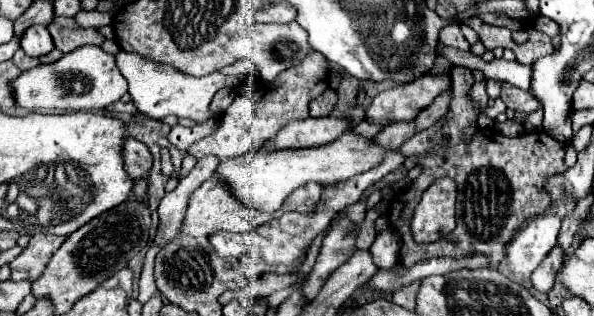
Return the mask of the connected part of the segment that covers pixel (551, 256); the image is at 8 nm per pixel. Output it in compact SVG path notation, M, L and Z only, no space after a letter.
M553 248L553 250L547 254L545 262L541 262L541 266L537 266L537 270L535 270L533 276L531 276L533 288L535 288L537 292L547 294L547 292L553 288L553 280L555 280L557 270L561 268L561 262L563 262L561 250Z

